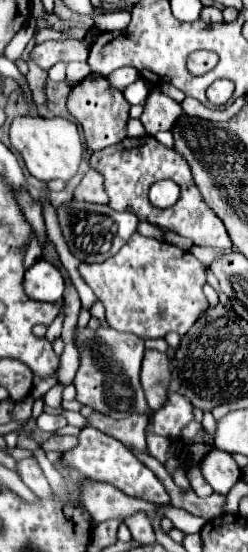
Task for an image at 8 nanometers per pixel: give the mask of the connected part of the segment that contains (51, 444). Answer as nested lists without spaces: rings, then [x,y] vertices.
[[[53,435],[49,437],[41,447],[45,451],[67,451],[69,447],[75,447],[77,445],[77,437],[71,437],[71,435]]]

